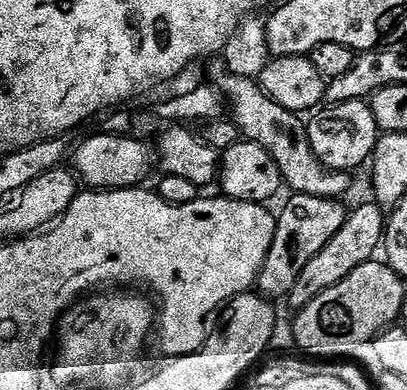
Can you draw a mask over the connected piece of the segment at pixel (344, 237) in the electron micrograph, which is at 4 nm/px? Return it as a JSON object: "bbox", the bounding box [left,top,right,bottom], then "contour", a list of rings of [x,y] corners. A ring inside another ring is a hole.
{"bbox":[286,201,386,312],"contour":[[[367,201],[357,210],[348,210],[348,219],[342,224],[342,228],[338,228],[338,232],[334,232],[334,240],[330,240],[330,244],[326,244],[326,248],[322,248],[322,252],[318,252],[318,256],[314,256],[314,260],[310,260],[306,268],[302,268],[298,280],[294,280],[294,288],[286,299],[287,305],[293,306],[293,311],[298,312],[303,306],[310,304],[310,300],[326,292],[326,288],[334,288],[334,284],[350,276],[354,268],[373,261],[374,248],[383,243],[386,233],[386,214],[375,201]]]}

